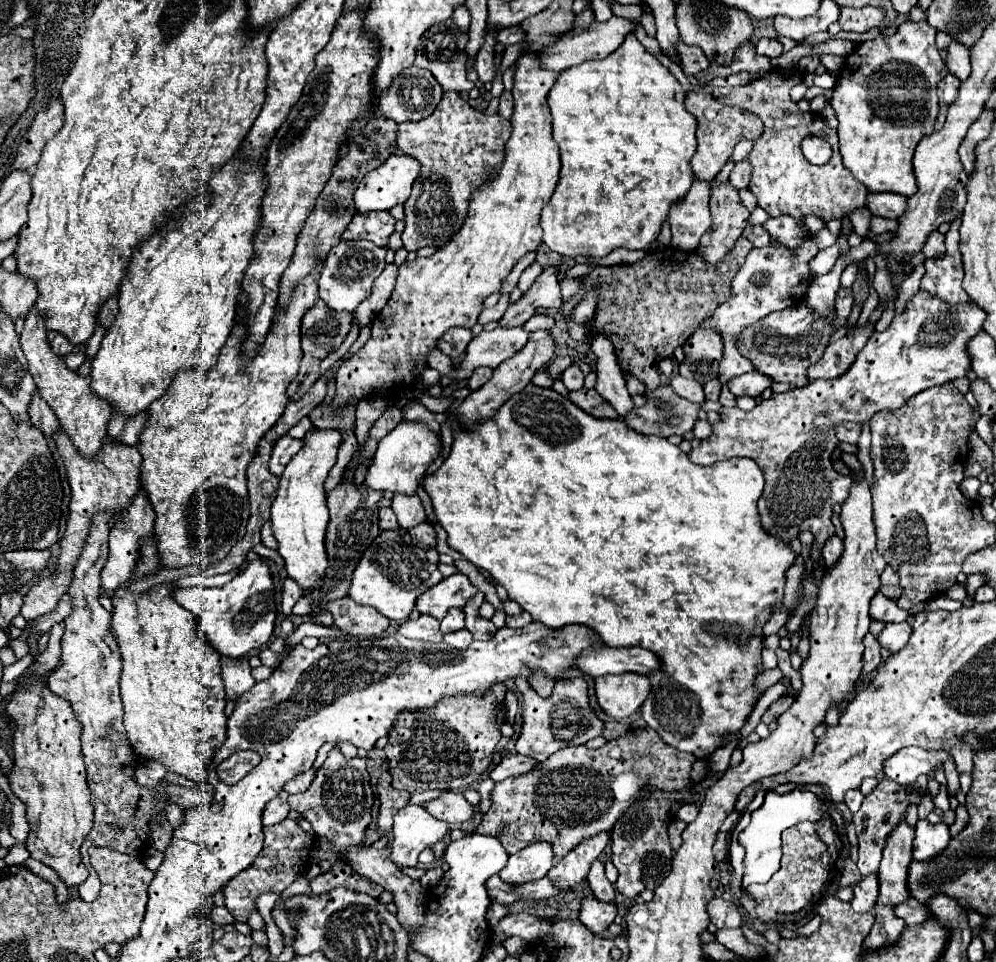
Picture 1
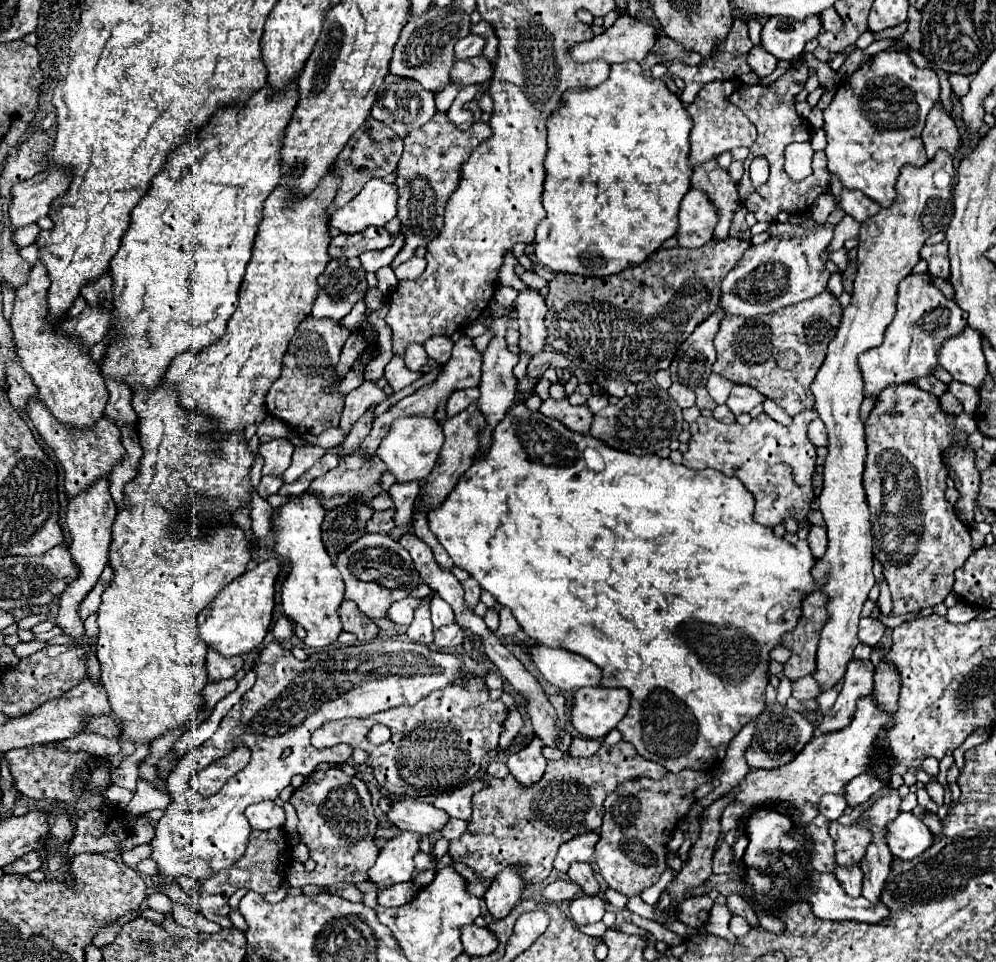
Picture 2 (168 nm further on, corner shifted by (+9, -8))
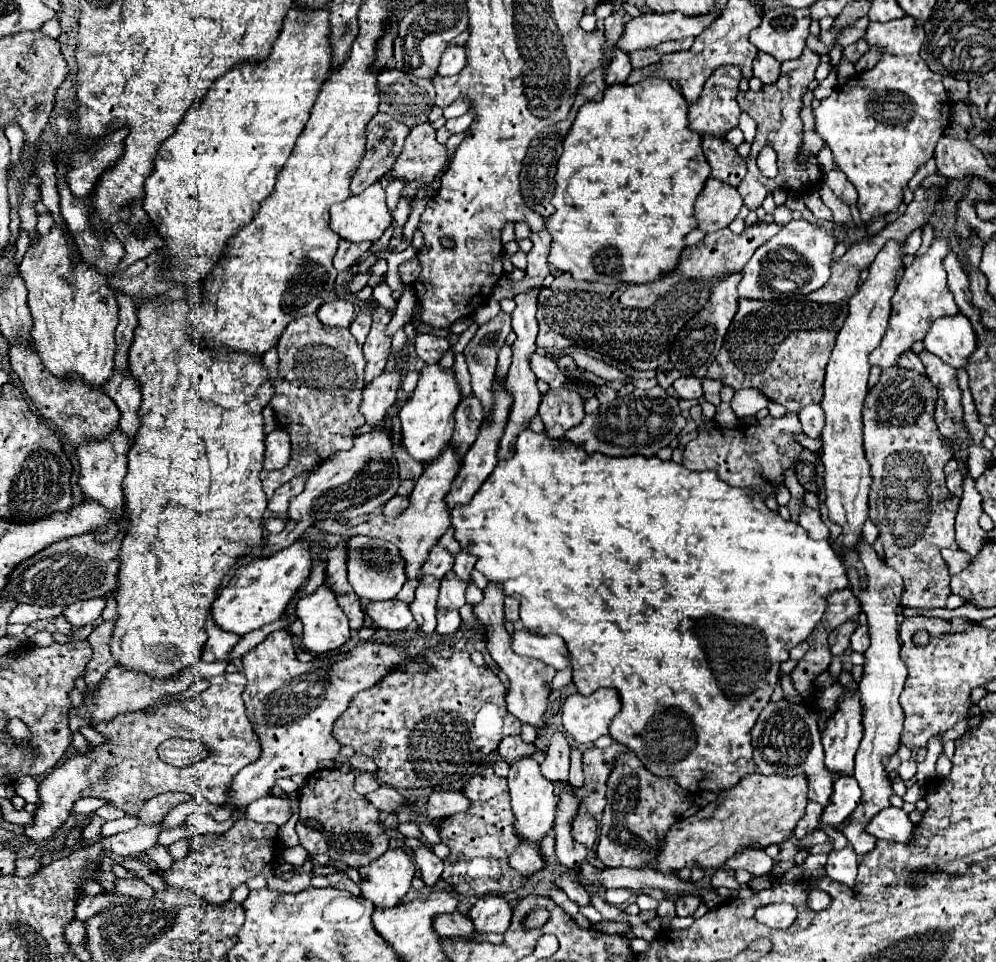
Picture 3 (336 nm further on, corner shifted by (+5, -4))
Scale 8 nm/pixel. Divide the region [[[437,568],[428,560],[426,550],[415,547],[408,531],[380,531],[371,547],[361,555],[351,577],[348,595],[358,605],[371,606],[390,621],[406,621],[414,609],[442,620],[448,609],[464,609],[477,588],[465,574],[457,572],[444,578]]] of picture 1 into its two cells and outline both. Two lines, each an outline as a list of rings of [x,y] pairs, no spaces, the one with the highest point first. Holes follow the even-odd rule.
[[[380,531],[371,547],[361,555],[351,577],[348,595],[358,605],[371,606],[390,621],[406,621],[415,609],[417,598],[443,580],[437,568],[428,560],[426,550],[415,547],[408,531]]]
[[[457,572],[421,594],[417,598],[415,610],[442,620],[448,609],[464,609],[476,593],[477,588],[469,582],[469,578]]]

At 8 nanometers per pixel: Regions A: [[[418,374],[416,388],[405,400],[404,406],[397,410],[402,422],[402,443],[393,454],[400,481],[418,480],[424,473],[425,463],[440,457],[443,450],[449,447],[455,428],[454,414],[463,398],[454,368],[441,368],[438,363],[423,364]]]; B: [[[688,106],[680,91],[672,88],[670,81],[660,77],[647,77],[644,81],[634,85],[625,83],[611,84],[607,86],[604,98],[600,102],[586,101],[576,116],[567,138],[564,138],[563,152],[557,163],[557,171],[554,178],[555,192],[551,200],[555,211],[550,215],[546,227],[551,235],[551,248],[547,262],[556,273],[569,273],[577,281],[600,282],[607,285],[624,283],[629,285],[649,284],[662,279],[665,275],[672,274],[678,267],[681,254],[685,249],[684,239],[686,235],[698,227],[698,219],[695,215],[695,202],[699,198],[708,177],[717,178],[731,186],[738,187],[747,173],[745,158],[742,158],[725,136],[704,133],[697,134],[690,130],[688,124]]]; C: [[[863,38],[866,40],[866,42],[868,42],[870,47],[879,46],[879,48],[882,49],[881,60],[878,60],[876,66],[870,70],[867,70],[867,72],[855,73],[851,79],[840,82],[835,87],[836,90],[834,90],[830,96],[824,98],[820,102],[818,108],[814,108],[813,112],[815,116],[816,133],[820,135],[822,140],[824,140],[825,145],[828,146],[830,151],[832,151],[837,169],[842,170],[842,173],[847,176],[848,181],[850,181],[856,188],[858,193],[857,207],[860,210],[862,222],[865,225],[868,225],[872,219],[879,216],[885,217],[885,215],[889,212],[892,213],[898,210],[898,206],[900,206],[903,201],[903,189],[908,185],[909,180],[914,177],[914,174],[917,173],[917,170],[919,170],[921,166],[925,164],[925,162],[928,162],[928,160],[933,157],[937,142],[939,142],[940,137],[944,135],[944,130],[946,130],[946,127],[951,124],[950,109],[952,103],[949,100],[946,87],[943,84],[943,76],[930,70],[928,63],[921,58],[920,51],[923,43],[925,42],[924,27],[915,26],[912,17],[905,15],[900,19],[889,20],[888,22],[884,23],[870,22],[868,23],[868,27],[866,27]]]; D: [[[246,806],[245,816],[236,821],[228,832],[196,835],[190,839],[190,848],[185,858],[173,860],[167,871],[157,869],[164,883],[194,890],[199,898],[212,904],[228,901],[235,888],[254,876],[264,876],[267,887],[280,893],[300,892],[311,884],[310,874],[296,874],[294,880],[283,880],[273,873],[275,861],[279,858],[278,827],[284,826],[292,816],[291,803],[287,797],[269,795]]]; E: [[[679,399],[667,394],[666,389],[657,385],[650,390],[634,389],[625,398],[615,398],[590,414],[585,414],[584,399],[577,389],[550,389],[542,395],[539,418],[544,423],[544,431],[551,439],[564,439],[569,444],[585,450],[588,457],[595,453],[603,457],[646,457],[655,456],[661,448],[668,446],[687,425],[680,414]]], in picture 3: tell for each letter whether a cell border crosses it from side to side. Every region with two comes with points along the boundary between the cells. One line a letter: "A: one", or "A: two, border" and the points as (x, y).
A: two, border (402, 442), (405, 451), (424, 464)
B: two, border (701, 135), (700, 144), (710, 168), (711, 176)
C: one
D: two, border (244, 817), (261, 823), (268, 822), (277, 827)
E: two, border (586, 414), (576, 425), (568, 429), (561, 438)

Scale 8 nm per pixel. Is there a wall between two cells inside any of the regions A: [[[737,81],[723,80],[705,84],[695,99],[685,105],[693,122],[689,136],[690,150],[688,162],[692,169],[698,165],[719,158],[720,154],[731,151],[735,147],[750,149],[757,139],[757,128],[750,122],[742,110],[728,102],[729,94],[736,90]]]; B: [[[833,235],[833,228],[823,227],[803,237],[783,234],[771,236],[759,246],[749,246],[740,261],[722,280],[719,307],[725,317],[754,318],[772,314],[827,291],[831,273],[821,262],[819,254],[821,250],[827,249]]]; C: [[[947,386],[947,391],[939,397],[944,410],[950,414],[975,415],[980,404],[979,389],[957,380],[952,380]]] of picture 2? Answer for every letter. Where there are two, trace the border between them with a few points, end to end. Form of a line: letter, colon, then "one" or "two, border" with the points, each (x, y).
A: one
B: one
C: two, border (946, 391), (959, 401), (963, 412)

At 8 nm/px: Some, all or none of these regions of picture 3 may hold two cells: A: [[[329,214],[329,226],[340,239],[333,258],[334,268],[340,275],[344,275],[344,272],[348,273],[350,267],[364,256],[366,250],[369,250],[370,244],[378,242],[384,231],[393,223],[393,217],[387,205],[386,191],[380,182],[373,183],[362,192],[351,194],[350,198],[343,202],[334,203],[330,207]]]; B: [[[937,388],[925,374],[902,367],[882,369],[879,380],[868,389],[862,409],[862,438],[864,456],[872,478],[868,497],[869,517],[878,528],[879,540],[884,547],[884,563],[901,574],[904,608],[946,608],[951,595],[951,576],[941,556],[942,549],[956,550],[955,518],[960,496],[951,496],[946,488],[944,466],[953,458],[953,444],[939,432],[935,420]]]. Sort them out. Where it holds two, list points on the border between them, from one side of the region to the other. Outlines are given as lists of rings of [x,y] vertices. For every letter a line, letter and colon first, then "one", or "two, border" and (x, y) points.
A: two, border (340, 240), (365, 241), (369, 244)
B: one

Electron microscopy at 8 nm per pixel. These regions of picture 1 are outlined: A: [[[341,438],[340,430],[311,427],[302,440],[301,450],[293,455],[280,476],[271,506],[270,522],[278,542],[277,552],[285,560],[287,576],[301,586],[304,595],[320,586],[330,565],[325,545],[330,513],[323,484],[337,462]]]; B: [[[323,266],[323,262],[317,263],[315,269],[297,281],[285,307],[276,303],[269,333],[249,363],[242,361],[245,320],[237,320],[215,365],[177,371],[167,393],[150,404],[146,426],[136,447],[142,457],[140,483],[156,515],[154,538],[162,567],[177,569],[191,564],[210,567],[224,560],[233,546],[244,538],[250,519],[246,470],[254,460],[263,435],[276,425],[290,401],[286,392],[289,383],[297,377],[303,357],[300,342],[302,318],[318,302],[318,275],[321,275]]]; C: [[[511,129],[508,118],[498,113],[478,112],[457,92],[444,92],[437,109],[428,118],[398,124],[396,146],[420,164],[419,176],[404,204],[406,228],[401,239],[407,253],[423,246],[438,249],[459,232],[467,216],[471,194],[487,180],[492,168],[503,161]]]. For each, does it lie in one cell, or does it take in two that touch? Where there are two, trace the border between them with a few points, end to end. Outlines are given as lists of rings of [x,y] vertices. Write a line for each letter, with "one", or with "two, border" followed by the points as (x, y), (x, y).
A: one
B: one
C: one

